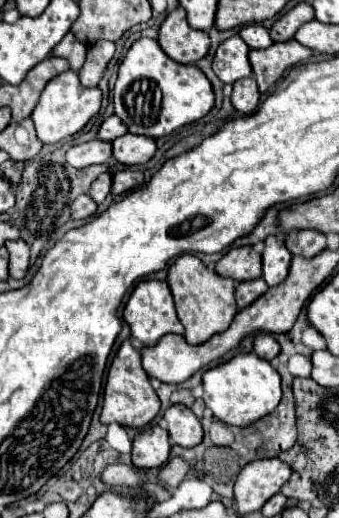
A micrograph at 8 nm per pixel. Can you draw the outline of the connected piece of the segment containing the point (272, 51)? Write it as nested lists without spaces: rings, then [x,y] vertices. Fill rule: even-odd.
[[[295,40],[273,44],[265,50],[249,50],[249,62],[259,84],[259,92],[269,90],[295,64],[311,58],[311,50]]]

